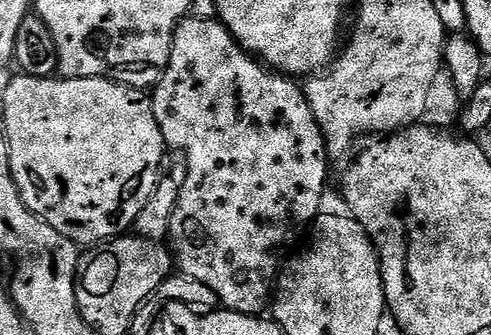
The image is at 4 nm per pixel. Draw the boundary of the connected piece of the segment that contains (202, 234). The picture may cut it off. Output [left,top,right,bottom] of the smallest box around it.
[150,17,330,316]

